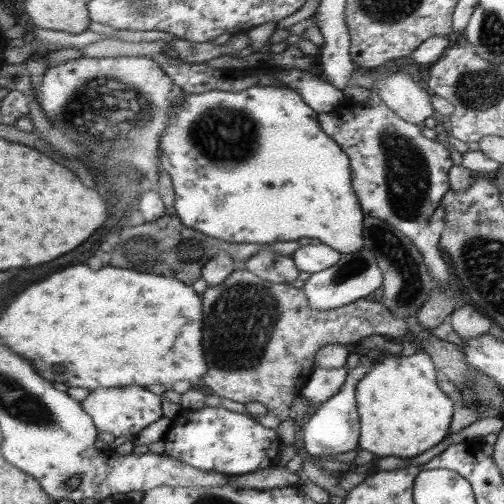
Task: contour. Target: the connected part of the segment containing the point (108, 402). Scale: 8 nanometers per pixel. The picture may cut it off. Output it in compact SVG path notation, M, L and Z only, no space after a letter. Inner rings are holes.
M140 385L98 389L83 402L83 406L94 417L100 431L110 432L116 437L134 439L144 429L164 418L164 397Z

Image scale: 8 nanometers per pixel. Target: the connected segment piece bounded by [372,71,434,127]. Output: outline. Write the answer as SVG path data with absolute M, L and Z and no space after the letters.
M406 72L380 74L372 88L380 100L406 122L423 126L434 110L430 104L430 93L424 90Z

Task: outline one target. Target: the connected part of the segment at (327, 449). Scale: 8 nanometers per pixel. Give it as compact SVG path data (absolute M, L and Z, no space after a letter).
M365 357L358 367L344 373L344 384L337 394L321 404L299 426L304 431L304 450L315 459L321 456L331 458L333 455L357 450L359 446L360 421L355 400L356 385L373 368L376 361Z

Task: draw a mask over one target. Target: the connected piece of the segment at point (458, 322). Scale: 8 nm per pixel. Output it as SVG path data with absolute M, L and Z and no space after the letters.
M468 302L464 303L464 307L455 310L450 318L452 318L452 328L463 340L481 336L492 327L492 319Z

